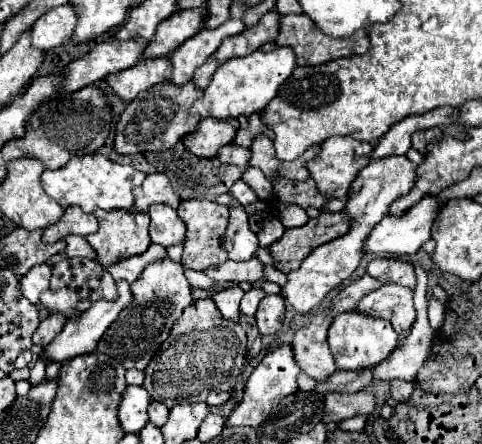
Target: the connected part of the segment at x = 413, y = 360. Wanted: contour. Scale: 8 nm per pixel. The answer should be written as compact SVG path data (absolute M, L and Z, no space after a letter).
M415 264L417 286L415 286L415 310L417 318L411 326L405 342L383 362L377 364L377 380L407 380L413 382L425 358L429 358L429 348L433 342L433 328L427 318L427 270L421 264Z

